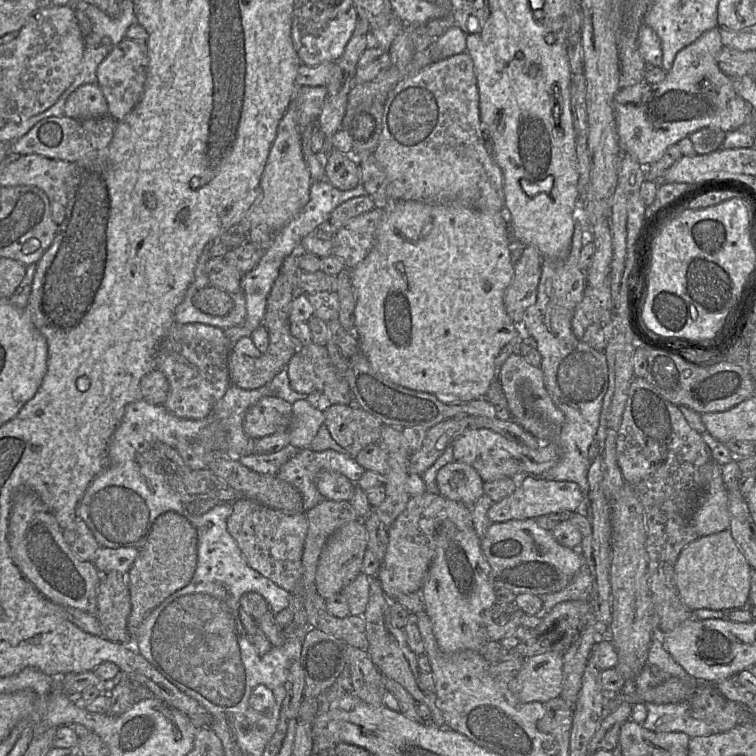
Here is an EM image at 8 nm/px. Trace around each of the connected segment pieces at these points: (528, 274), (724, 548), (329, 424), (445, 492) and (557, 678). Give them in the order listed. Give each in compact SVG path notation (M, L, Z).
M525 246L515 263L514 278L505 293L504 301L509 317L516 324L523 322L526 310L536 302L542 262L536 248Z
M728 530L700 537L680 553L674 574L678 595L692 612L699 609L731 611L747 607L751 566Z
M332 404L324 411L325 420L309 447L313 451L335 450L353 459L371 443L381 442L383 423L355 404Z
M451 462L436 476L438 494L471 509L484 495L484 482L478 472L462 462Z
M547 652L526 659L521 671L510 681L511 690L524 703L541 702L561 696L563 655Z

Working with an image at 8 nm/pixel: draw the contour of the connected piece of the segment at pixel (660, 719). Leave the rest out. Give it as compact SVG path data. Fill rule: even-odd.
M689 699L671 704L644 703L647 709L647 717L642 726L655 733L680 732L687 734L690 739L695 737L706 737L717 734L706 722L696 719L690 715Z

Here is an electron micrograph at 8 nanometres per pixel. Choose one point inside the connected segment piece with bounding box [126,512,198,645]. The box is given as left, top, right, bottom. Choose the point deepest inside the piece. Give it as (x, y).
(167, 562)

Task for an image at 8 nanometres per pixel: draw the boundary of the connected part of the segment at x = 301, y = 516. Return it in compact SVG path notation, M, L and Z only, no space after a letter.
M240 497L232 505L227 529L245 555L251 568L293 593L301 577L302 554L308 531L304 512L287 514L252 499Z

